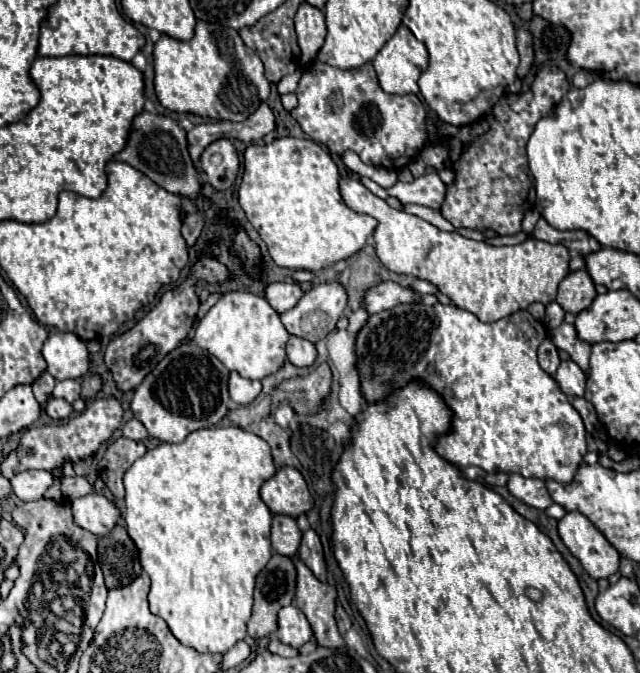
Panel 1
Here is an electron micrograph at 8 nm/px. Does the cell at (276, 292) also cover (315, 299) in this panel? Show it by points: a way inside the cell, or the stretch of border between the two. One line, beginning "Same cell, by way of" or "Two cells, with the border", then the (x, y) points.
Two cells, with the border (280, 314), (293, 309), (301, 300), (301, 297), (304, 297), (305, 289)

